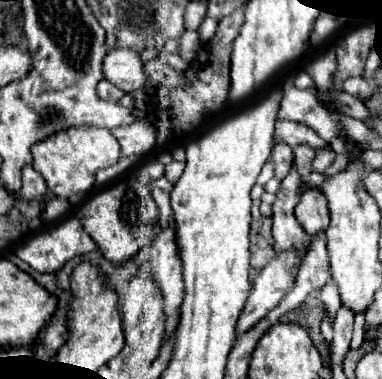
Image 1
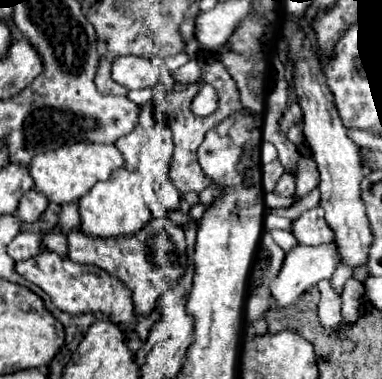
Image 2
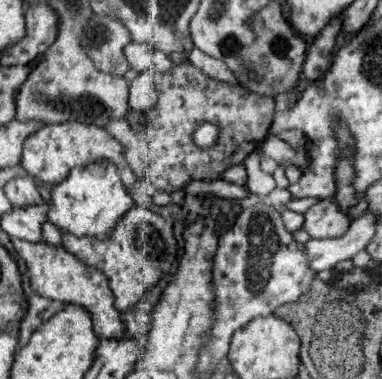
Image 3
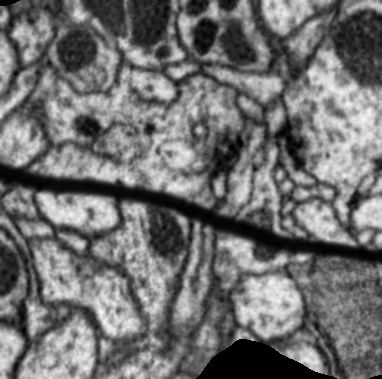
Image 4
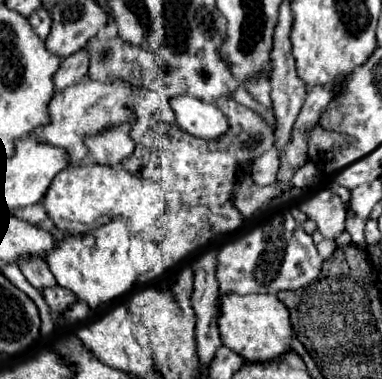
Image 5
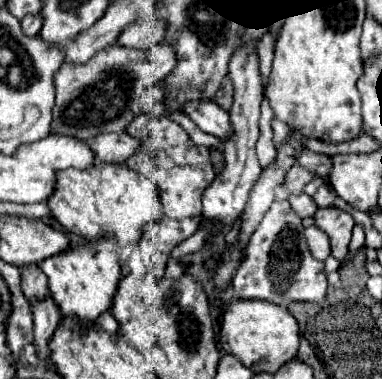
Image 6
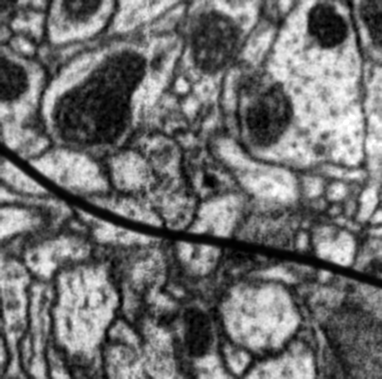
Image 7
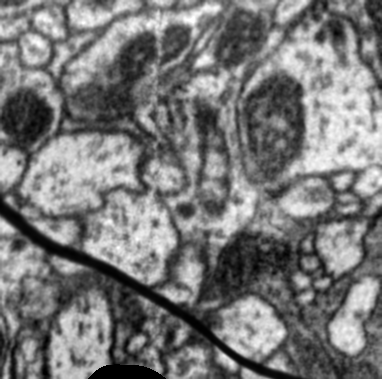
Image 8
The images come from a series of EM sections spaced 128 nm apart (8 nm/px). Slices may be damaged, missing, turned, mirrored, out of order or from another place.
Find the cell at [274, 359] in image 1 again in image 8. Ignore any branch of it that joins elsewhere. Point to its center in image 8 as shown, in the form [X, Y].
[244, 333]

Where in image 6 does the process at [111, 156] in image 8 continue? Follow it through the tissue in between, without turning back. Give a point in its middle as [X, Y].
[29, 177]

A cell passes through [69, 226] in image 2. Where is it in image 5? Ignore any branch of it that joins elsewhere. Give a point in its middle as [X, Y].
[58, 299]

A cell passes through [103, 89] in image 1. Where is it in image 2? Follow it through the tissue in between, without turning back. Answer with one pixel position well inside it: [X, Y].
[104, 76]

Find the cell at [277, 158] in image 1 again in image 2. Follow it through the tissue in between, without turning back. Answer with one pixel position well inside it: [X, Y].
[286, 187]

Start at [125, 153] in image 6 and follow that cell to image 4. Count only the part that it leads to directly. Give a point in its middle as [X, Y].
[69, 116]

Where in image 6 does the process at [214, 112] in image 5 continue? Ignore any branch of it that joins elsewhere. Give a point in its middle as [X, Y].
[209, 116]

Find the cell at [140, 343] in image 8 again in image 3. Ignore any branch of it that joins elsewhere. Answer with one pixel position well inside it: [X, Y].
[51, 234]

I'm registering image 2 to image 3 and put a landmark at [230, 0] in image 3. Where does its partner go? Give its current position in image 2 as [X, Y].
[236, 15]

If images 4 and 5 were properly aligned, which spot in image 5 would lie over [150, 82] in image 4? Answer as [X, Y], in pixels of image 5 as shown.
[179, 96]

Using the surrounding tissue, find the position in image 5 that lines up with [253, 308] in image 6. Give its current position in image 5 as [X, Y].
[243, 291]

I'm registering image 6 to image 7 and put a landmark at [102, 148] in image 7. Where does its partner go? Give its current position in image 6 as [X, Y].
[108, 133]

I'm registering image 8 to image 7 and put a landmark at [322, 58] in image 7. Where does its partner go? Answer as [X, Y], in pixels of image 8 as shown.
[333, 55]

